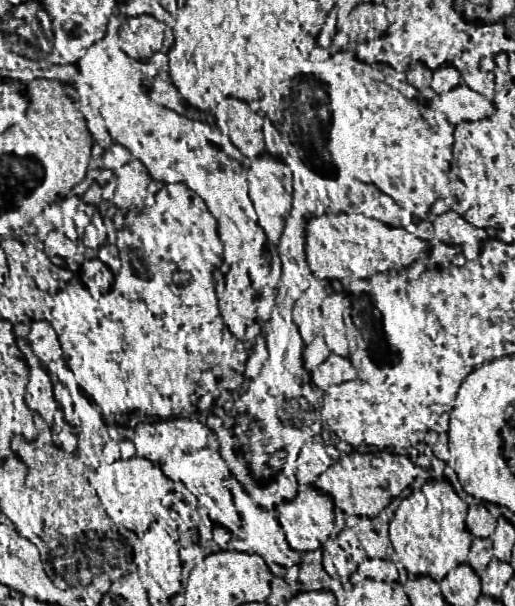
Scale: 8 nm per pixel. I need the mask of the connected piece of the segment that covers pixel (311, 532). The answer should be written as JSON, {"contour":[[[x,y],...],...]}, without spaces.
{"contour":[[[302,487],[298,489],[296,497],[286,501],[284,505],[280,505],[278,509],[278,523],[286,535],[288,545],[294,551],[300,553],[308,553],[308,551],[318,551],[330,537],[330,533],[334,531],[334,517],[336,517],[336,503],[328,493],[322,493],[316,487]]]}

